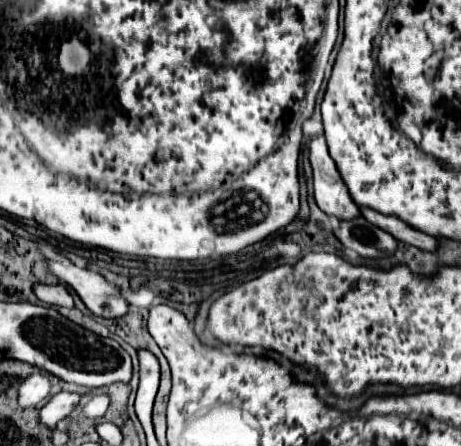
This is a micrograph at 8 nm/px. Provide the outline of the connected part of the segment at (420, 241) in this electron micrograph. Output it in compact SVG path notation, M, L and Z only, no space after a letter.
M361 208L361 214L375 226L387 230L393 238L405 242L405 244L411 244L411 246L417 246L421 250L433 250L437 246L437 240L409 224L405 224L401 218L397 216L385 216L377 210L371 210L371 208Z

